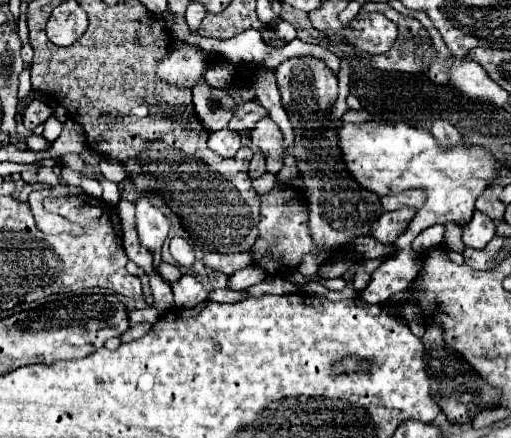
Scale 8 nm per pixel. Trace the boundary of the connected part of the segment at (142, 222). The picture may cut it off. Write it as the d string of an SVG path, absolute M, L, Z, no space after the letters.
M142 196L134 202L136 206L136 226L140 234L140 244L148 248L150 252L156 252L162 248L168 230L170 230L170 220L166 214L156 208L148 196Z

